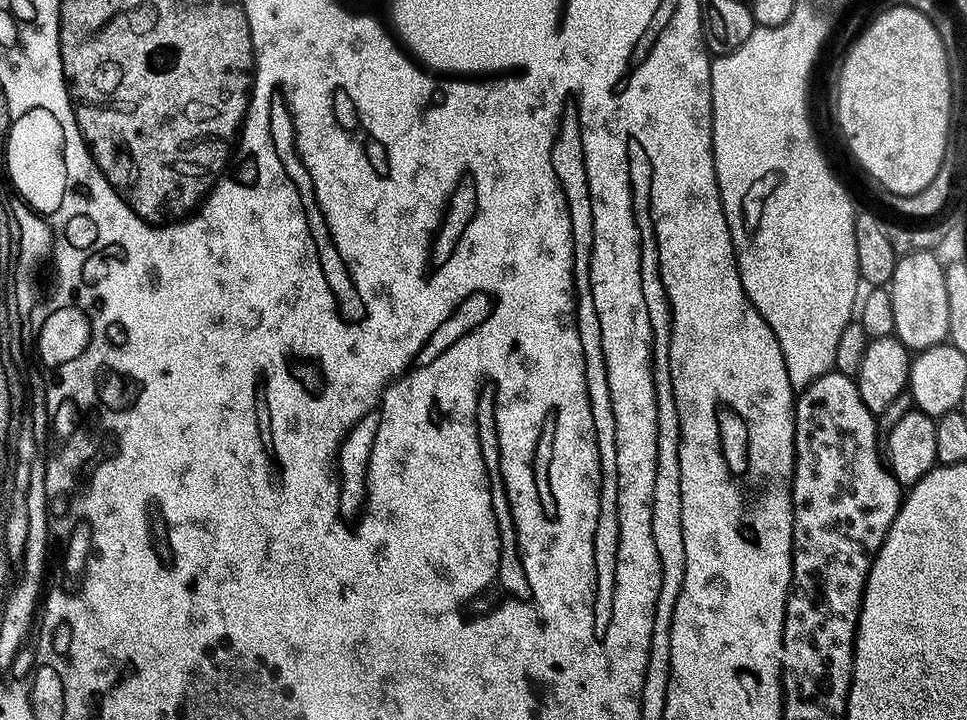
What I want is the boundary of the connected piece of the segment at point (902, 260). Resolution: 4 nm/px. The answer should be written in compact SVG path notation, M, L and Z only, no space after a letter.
M929 250L912 251L909 256L901 256L897 259L896 269L892 275L890 291L894 302L894 335L916 354L949 339L950 302L944 277L945 265L940 264L936 254L935 251Z

